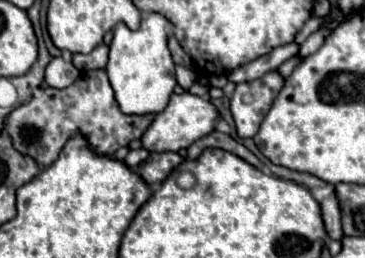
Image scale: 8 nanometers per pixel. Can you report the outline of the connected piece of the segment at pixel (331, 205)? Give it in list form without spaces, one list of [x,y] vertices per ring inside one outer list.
[[[334,193],[326,201],[322,201],[320,207],[322,207],[322,219],[324,219],[328,237],[334,241],[340,241],[344,233],[342,233],[342,225],[340,225],[340,207],[338,207]]]

